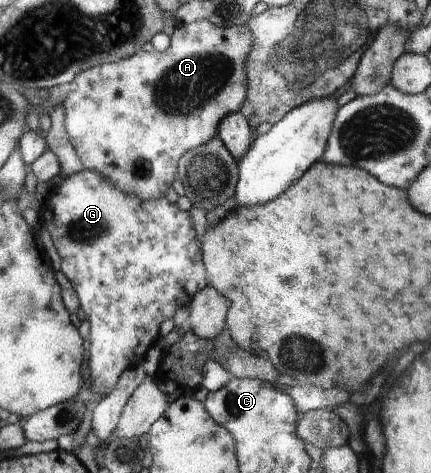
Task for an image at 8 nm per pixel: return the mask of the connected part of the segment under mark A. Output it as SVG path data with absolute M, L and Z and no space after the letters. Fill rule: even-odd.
M198 20L190 24L177 22L176 28L170 36L170 42L170 47L166 52L158 52L156 49L152 50L152 52L145 52L141 49L133 56L119 62L98 64L93 68L88 68L88 70L83 71L72 82L64 86L66 90L66 100L63 102L64 126L68 134L68 140L74 146L78 160L82 162L83 169L100 172L102 178L106 178L118 190L122 190L128 196L133 195L141 198L141 200L164 198L164 194L168 192L168 188L172 186L172 182L176 178L178 160L181 160L181 157L185 156L186 152L210 142L218 134L218 124L232 112L240 111L240 108L245 106L245 102L249 98L248 73L245 65L250 48L253 48L253 34L246 25L217 26L212 24L212 22L208 22L208 20Z

